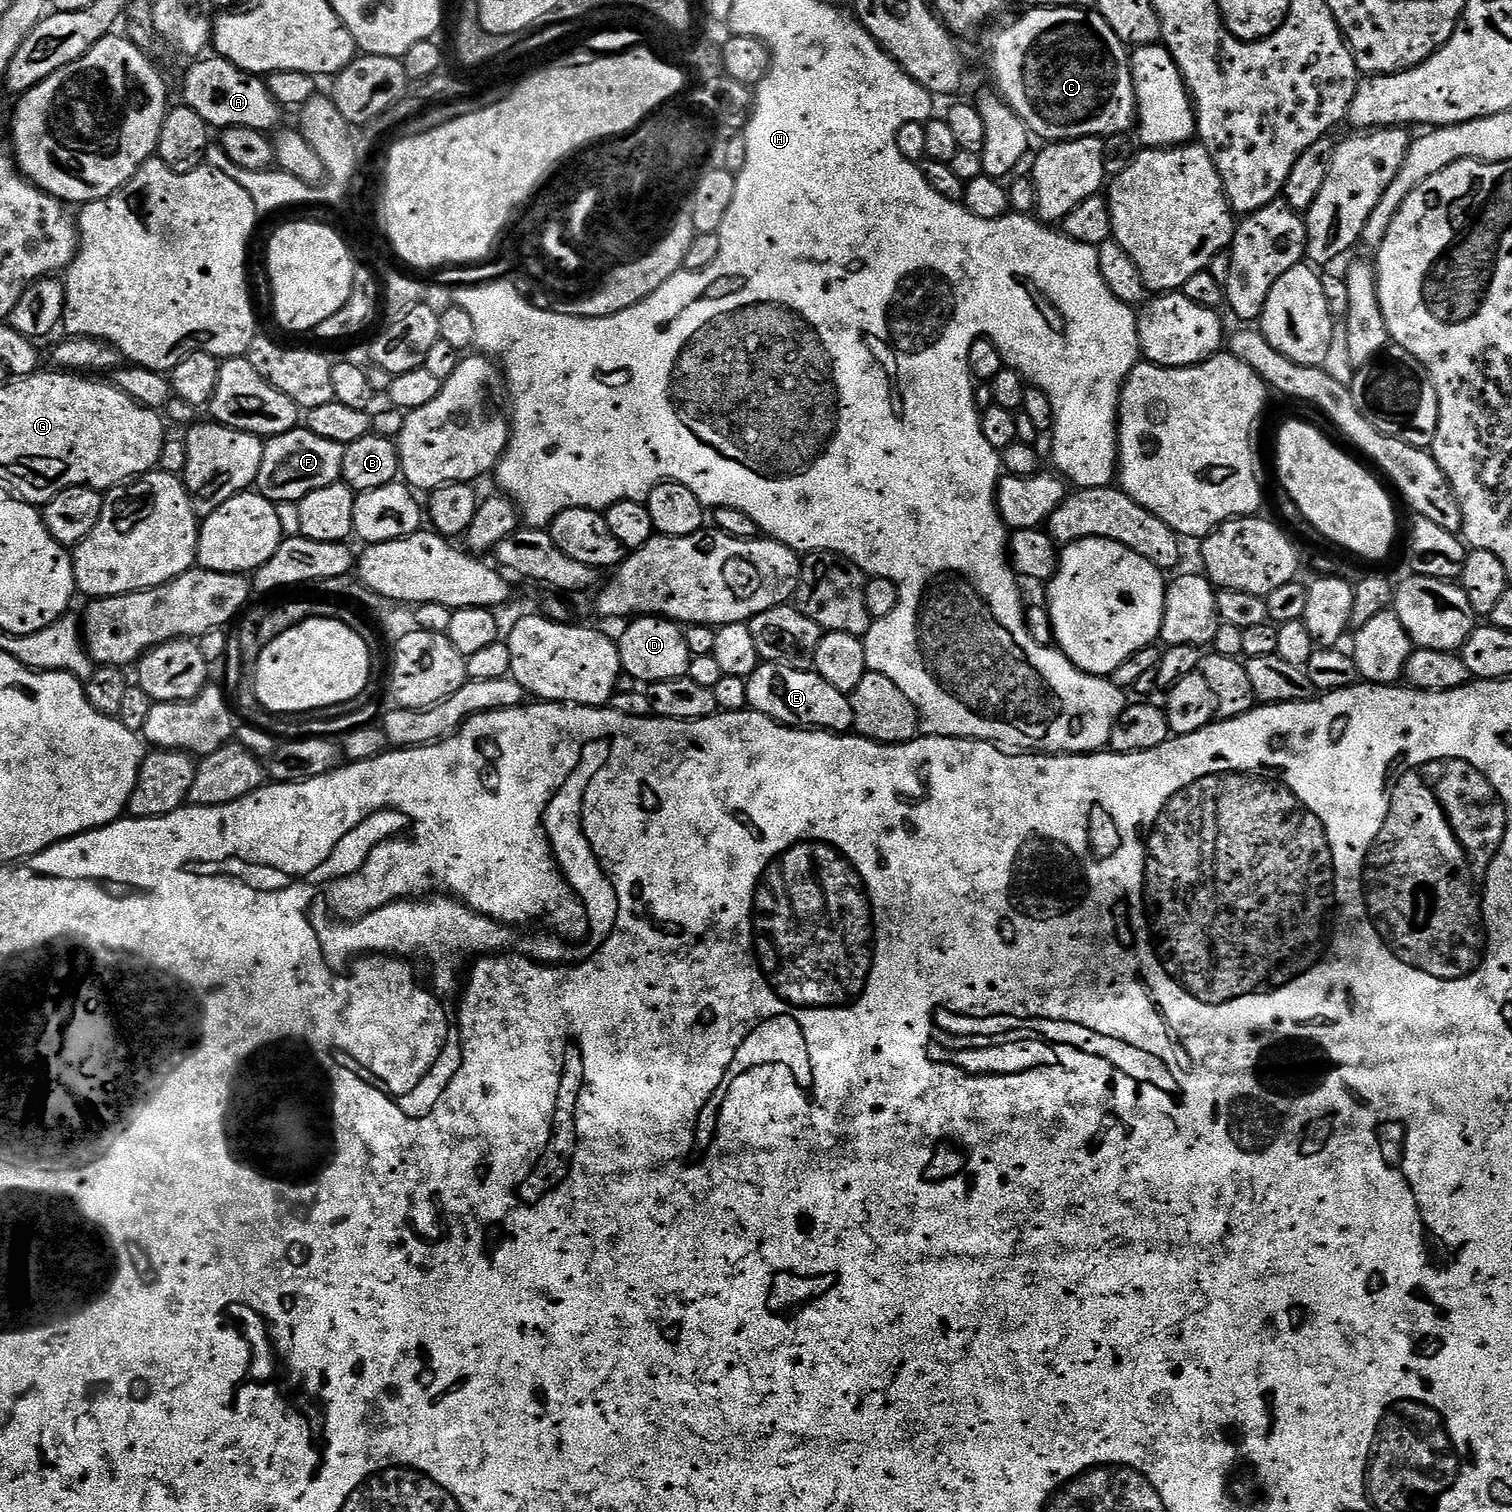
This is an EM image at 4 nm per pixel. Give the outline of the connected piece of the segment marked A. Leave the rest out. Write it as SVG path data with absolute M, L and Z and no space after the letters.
M215 54L208 55L193 59L189 63L192 65L185 70L183 103L199 114L212 130L246 126L250 130L268 134L279 129L282 107L272 96L265 81L251 72L243 72L229 60L223 60Z

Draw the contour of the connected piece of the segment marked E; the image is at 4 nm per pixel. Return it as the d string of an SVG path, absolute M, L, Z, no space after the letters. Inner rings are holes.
M764 662L754 670L752 676L747 677L747 682L748 708L777 720L779 724L787 724L790 728L801 730L823 730L837 734L848 734L853 731L854 710L851 699L842 690L834 690L834 686L830 686L830 682L826 682L826 678L819 676L815 670L801 670Z

